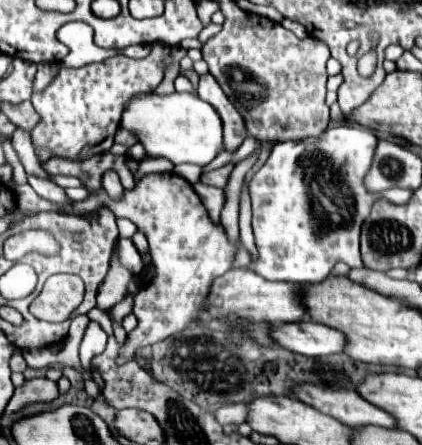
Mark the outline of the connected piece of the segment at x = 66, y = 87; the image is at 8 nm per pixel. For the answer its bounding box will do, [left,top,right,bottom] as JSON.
[31,44,169,160]

